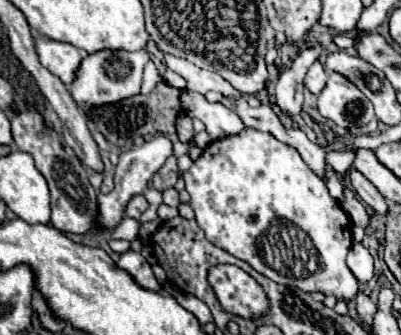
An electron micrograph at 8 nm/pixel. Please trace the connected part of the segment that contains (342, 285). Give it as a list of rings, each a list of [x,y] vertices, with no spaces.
[[[247,128],[239,136],[211,142],[183,178],[187,184],[185,188],[191,194],[195,220],[209,242],[227,250],[235,258],[249,262],[273,282],[297,286],[303,292],[313,292],[315,288],[323,294],[333,294],[335,298],[355,300],[359,282],[345,264],[345,256],[353,242],[351,220],[339,202],[331,198],[325,182],[307,168],[295,148],[279,142],[267,132]]]

